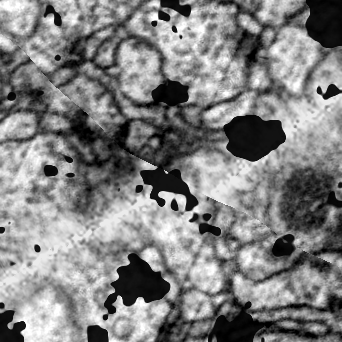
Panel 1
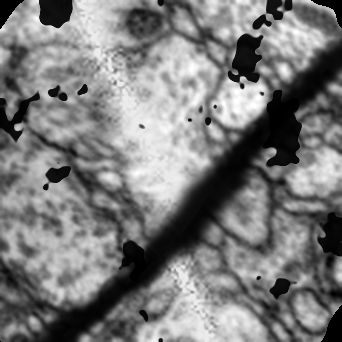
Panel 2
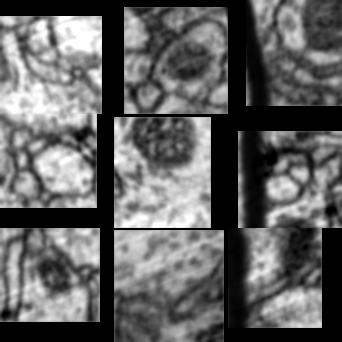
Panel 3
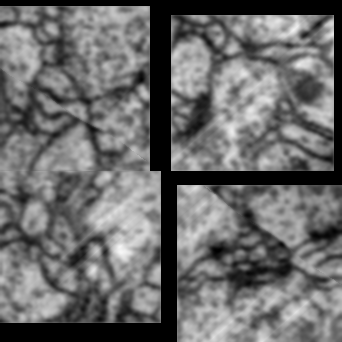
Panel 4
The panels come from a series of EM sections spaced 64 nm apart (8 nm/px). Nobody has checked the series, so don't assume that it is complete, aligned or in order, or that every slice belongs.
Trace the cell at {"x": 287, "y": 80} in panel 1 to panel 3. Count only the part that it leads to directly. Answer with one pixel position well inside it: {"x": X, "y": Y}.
{"x": 84, "y": 37}

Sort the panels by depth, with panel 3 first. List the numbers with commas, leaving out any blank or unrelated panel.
3, 2, 4, 1

